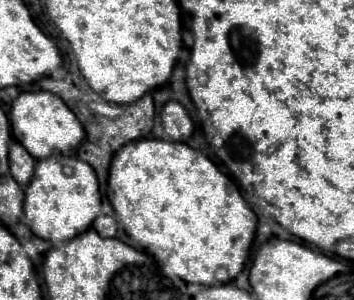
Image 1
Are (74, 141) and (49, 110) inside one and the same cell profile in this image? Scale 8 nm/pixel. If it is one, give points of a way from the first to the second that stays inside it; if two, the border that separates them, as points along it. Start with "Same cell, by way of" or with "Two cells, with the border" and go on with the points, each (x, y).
Same cell, by way of (51, 123)

